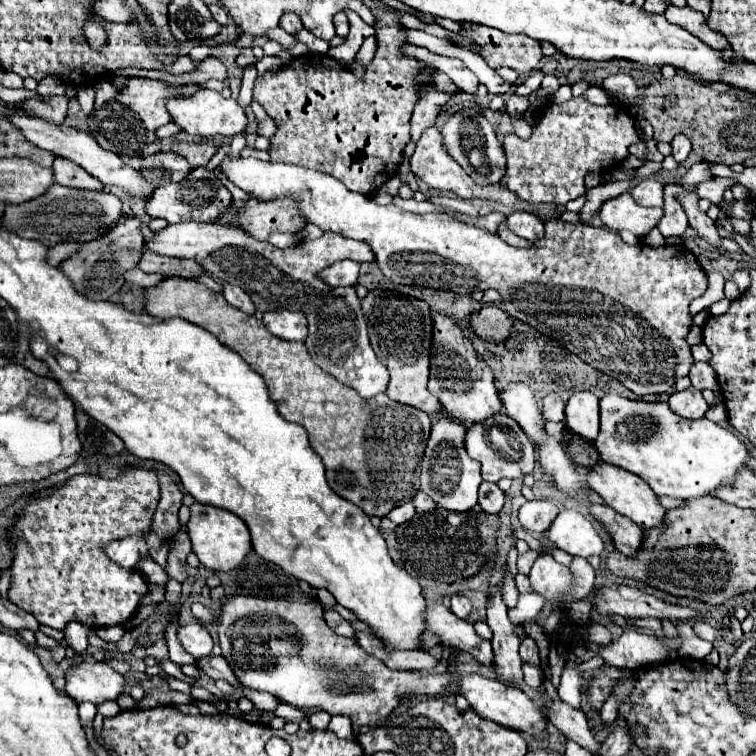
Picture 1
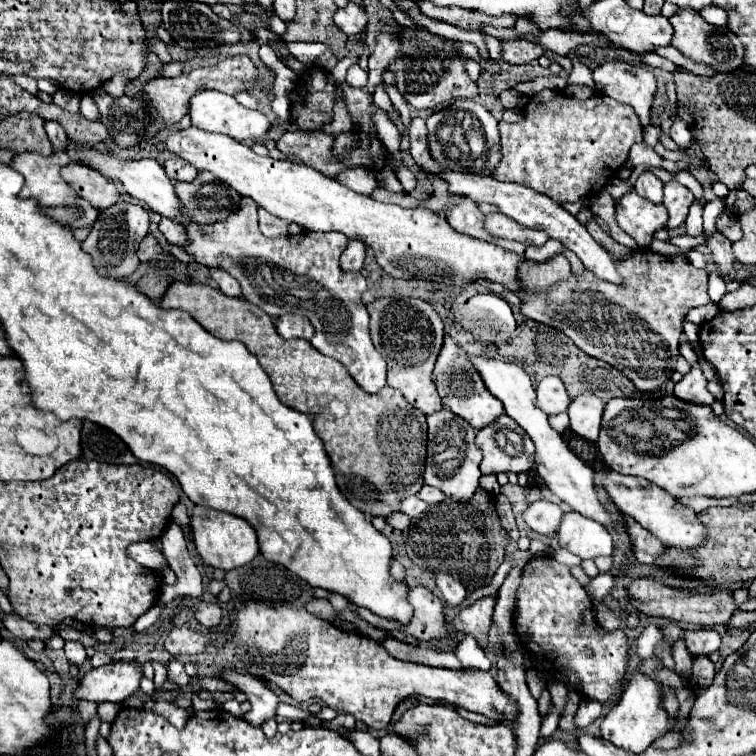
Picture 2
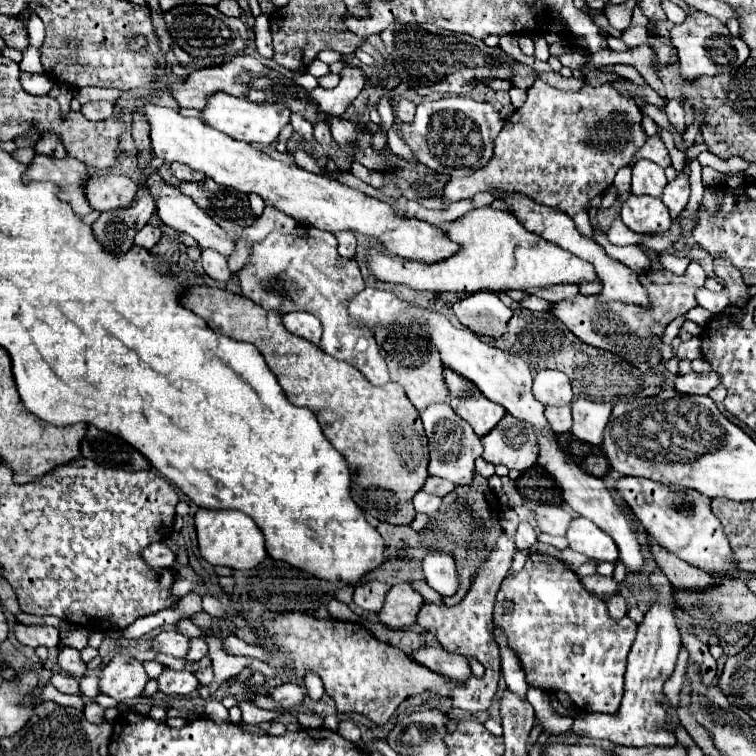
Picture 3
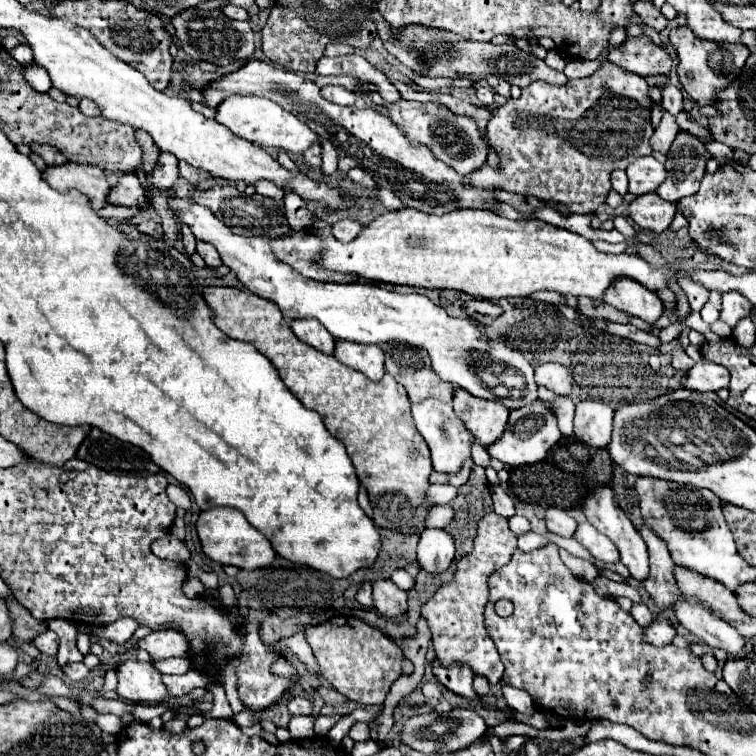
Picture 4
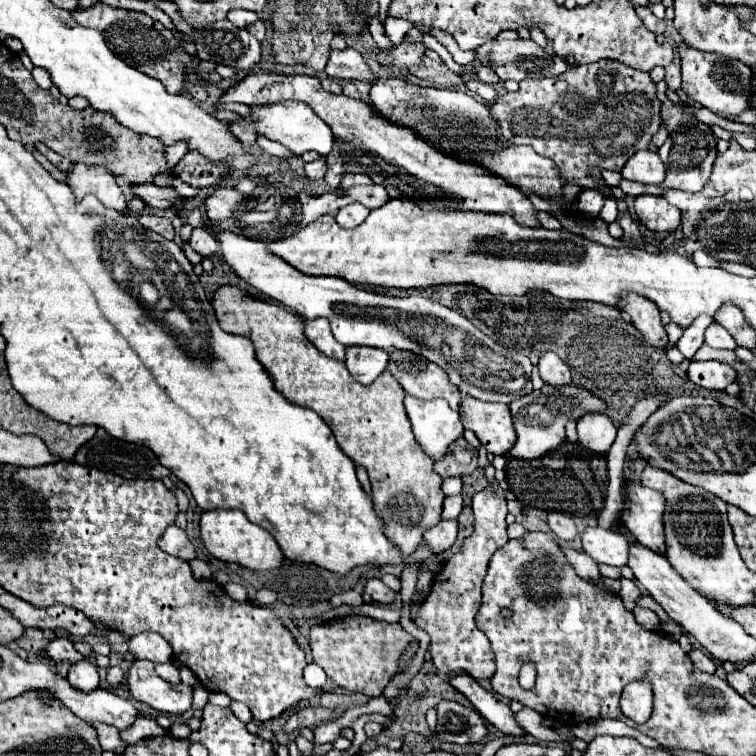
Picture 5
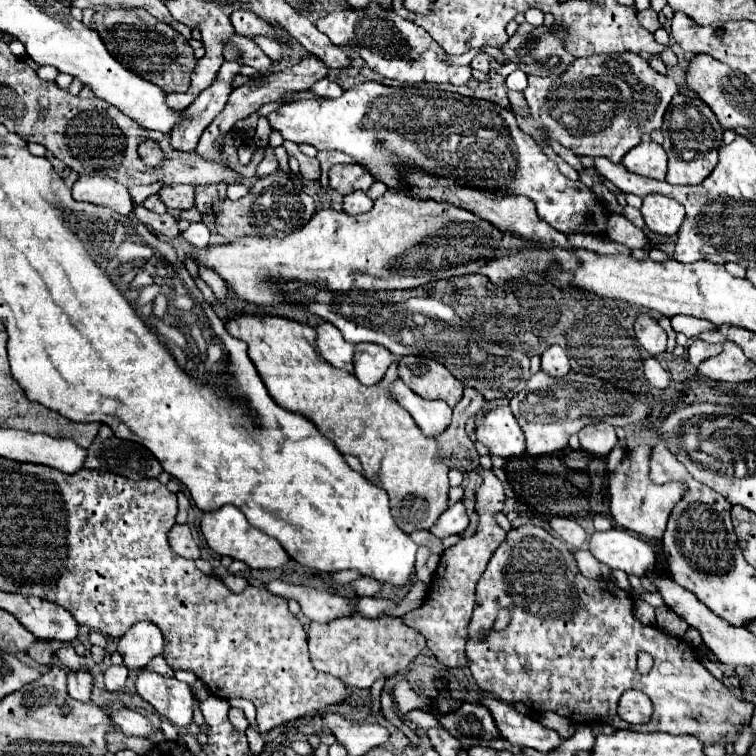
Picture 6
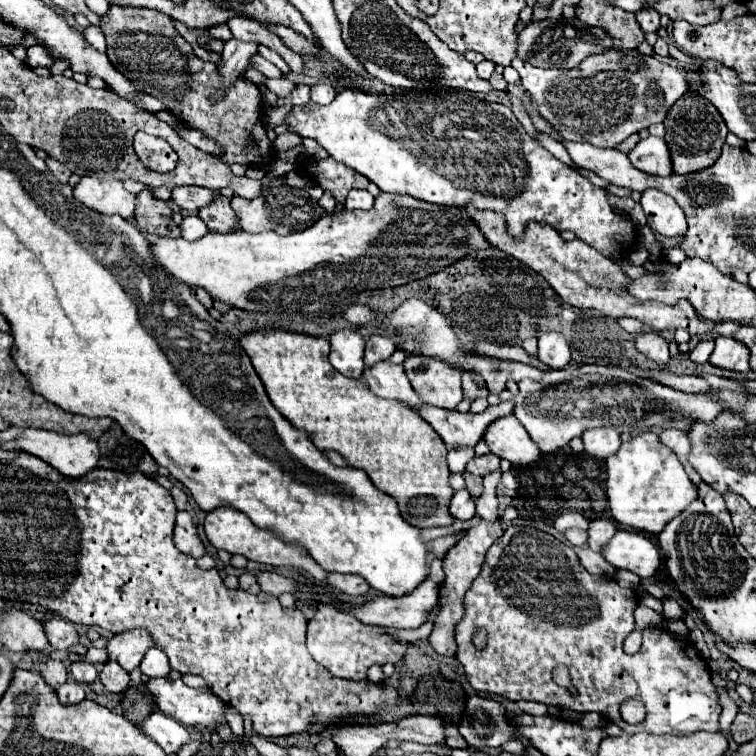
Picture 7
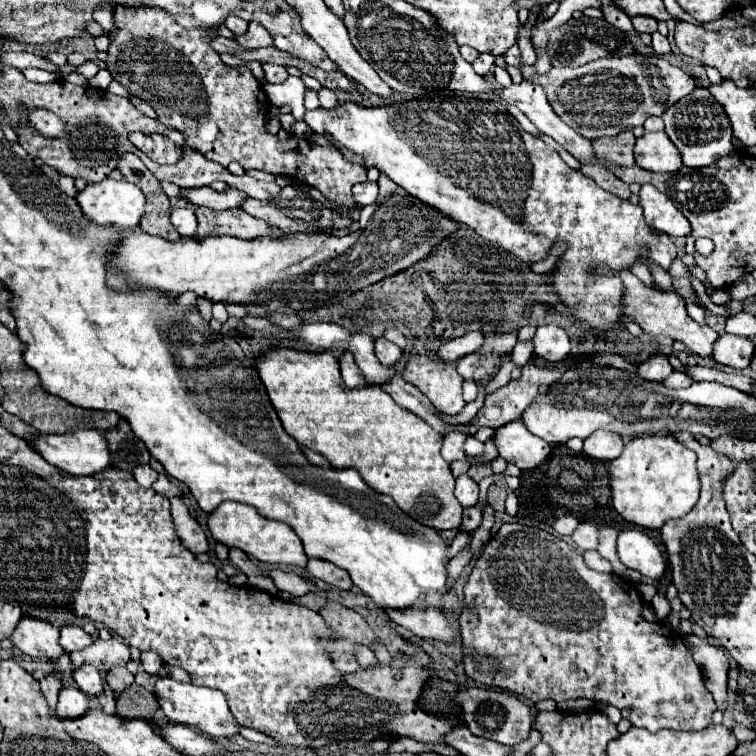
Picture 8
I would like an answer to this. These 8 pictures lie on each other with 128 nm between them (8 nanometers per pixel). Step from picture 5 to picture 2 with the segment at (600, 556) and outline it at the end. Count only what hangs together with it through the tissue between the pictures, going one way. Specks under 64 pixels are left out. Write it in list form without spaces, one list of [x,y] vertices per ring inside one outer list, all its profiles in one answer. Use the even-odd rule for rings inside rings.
[[[578,512],[564,514],[560,530],[558,530],[558,540],[560,540],[562,548],[570,550],[572,554],[580,556],[582,560],[586,560],[586,558],[594,560],[598,556],[614,554],[614,544],[612,544],[610,532],[602,524],[582,516]]]

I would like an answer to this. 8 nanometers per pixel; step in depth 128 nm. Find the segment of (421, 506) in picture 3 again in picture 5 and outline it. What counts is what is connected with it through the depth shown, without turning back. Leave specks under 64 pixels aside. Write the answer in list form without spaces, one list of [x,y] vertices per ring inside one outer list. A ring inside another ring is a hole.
[[[446,478],[444,484],[442,484],[442,492],[446,496],[454,496],[454,494],[460,494],[462,490],[462,480],[460,478]]]

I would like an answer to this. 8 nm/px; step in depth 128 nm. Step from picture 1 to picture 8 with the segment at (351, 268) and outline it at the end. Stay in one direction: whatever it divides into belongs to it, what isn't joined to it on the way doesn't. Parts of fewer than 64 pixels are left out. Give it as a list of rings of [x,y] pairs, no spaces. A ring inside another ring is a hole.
[[[370,180],[360,182],[360,184],[356,184],[352,188],[352,194],[354,194],[354,200],[356,200],[358,206],[368,206],[378,196],[378,184],[376,182],[370,182]]]

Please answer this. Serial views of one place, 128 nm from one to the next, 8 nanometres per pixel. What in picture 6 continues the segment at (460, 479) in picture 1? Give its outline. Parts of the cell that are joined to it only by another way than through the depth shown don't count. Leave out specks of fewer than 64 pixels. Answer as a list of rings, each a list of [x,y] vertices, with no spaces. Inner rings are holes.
[[[396,378],[390,382],[390,396],[410,412],[414,422],[424,430],[428,436],[438,436],[448,428],[448,422],[452,418],[452,408],[446,406],[442,400],[424,400],[416,392],[412,392],[402,378]]]

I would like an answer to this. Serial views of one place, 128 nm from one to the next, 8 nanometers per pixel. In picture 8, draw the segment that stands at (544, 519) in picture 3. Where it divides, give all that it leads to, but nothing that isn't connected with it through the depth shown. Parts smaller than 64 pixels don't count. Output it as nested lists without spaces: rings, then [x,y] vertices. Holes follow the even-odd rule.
[[[582,522],[582,524],[574,530],[572,540],[574,540],[574,544],[576,544],[580,550],[596,550],[596,548],[598,548],[598,526],[596,526],[596,524]]]

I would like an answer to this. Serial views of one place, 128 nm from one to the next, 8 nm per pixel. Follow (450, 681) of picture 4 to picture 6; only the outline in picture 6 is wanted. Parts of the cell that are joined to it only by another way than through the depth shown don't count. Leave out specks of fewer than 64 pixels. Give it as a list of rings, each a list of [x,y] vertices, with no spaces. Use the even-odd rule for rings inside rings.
[[[482,698],[482,704],[490,708],[500,734],[510,744],[518,744],[524,748],[530,746],[540,752],[552,752],[566,740],[556,730],[542,726],[540,720],[516,712],[514,706],[506,702],[500,702],[496,698]]]

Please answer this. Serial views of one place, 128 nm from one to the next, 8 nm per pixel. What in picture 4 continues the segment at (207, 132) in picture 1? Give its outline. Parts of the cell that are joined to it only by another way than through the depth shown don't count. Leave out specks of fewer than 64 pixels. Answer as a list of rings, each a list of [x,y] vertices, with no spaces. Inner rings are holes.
[[[234,96],[234,98],[226,98],[218,106],[216,120],[220,124],[224,124],[226,128],[230,128],[240,138],[246,138],[248,142],[264,146],[264,148],[270,146],[270,148],[278,148],[278,150],[284,150],[284,152],[302,154],[310,146],[322,142],[322,138],[310,126],[306,126],[306,122],[302,122],[300,118],[296,118],[292,112],[284,110],[276,102],[266,100],[266,98],[258,98],[258,96]]]

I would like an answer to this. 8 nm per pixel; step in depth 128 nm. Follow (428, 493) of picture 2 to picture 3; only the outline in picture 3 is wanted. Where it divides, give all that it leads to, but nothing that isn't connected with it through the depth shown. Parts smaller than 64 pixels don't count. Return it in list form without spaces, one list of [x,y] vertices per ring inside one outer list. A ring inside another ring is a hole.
[[[428,478],[424,484],[424,490],[430,494],[438,494],[438,496],[446,496],[448,492],[452,492],[456,486],[452,486],[448,480],[444,478]]]

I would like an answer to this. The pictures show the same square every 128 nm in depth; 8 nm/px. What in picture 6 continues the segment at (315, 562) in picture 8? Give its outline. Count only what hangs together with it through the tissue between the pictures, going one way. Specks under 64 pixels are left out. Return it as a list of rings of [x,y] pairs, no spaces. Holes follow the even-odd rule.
[[[362,576],[362,578],[358,578],[358,580],[352,582],[352,588],[354,588],[354,592],[356,592],[358,596],[376,596],[376,594],[380,592],[382,584],[376,582],[374,578]]]

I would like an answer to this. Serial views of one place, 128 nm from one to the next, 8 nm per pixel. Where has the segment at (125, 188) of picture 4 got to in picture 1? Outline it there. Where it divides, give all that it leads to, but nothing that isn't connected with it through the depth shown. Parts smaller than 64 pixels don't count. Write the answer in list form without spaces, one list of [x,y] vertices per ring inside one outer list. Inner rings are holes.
[[[56,158],[54,160],[54,180],[56,184],[70,186],[70,188],[80,188],[80,190],[104,190],[102,182],[94,176],[90,176],[84,168],[76,166],[74,162],[66,158]]]

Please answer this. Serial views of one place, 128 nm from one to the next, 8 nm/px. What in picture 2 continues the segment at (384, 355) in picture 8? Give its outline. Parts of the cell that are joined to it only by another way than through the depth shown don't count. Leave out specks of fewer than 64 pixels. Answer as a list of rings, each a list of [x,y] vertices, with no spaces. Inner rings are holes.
[[[244,198],[240,210],[238,210],[236,214],[232,214],[228,220],[216,222],[216,224],[212,224],[212,226],[204,226],[202,230],[198,230],[198,228],[194,228],[194,226],[188,228],[188,246],[186,246],[186,250],[194,256],[196,262],[200,262],[200,264],[204,264],[204,266],[210,266],[210,268],[212,268],[212,266],[220,266],[220,268],[224,268],[226,272],[230,272],[230,274],[240,282],[240,286],[242,286],[242,296],[244,296],[246,300],[254,302],[256,306],[260,306],[264,312],[268,312],[274,320],[280,318],[280,316],[284,316],[284,314],[304,314],[304,316],[314,324],[314,328],[316,328],[316,334],[312,336],[310,344],[312,344],[316,350],[320,350],[324,356],[330,356],[330,358],[336,358],[338,362],[342,362],[342,364],[348,368],[348,372],[352,374],[352,378],[356,380],[356,384],[358,384],[364,392],[376,394],[378,390],[382,390],[382,388],[386,386],[386,360],[382,358],[380,352],[376,352],[376,348],[372,346],[372,340],[370,340],[368,312],[366,312],[366,306],[364,306],[362,300],[360,300],[362,292],[366,290],[366,280],[364,280],[364,276],[362,276],[360,272],[346,272],[346,270],[342,270],[342,266],[340,266],[340,254],[344,252],[346,244],[348,244],[348,238],[346,238],[344,234],[340,234],[340,232],[308,232],[308,234],[296,234],[296,236],[290,236],[290,234],[288,234],[288,236],[266,238],[266,236],[260,232],[260,228],[258,228],[256,204],[252,202],[252,198]]]

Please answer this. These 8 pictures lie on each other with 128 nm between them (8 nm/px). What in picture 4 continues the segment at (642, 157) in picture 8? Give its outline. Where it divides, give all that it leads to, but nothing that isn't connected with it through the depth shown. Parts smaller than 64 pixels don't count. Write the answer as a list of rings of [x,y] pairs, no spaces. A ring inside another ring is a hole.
[[[654,156],[636,158],[636,162],[626,168],[626,174],[630,180],[630,192],[634,196],[654,192],[666,178],[664,166]]]

